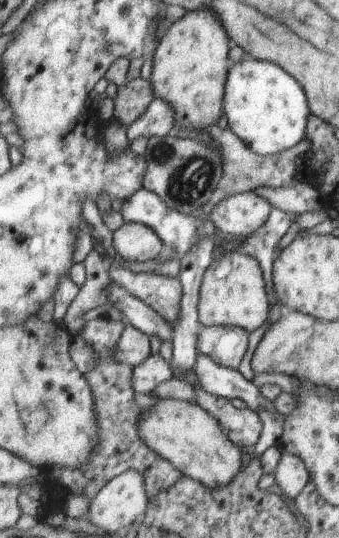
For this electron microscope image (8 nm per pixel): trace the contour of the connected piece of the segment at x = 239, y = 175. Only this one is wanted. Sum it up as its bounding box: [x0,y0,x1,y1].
[192,125,304,221]

